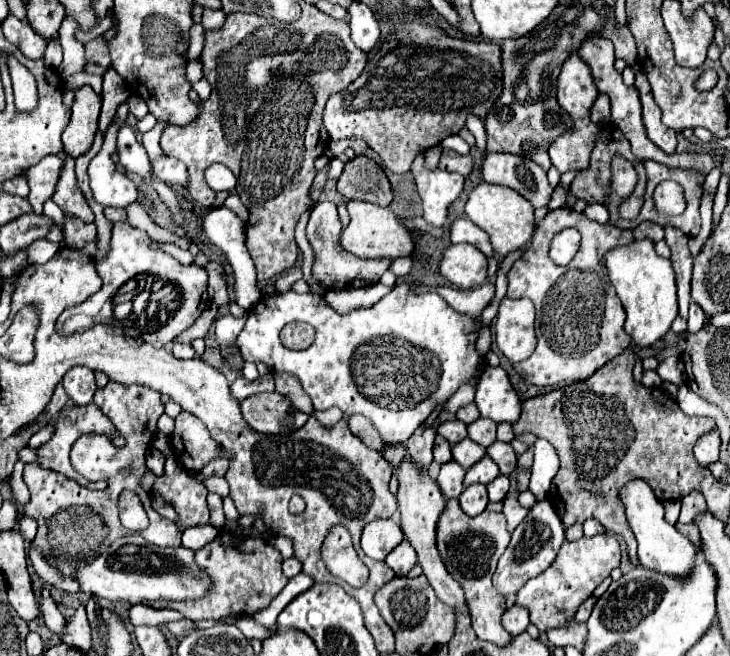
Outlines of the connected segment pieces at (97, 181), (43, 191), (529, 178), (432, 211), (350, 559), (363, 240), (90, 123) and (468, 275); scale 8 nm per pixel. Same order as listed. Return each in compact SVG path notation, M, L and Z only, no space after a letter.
M116 126L108 128L102 150L88 164L88 176L90 176L90 188L98 204L124 208L136 202L138 192L134 182L126 174L118 172L114 162L110 160L116 144L116 132L118 132Z
M44 156L36 166L32 166L26 174L30 184L30 206L40 216L42 206L48 198L52 198L56 190L56 182L60 178L60 170L64 160L60 156Z
M488 154L482 166L482 178L490 184L500 184L522 194L534 208L548 206L554 188L548 184L546 172L532 162L516 154Z
M426 150L416 154L410 172L414 174L418 194L424 204L424 218L434 228L444 226L448 206L460 196L464 186L464 176L454 172L440 172L426 168Z
M334 526L322 546L322 558L328 570L346 580L351 586L362 586L368 580L368 568L360 562L356 550L350 540L348 530L344 526Z
M350 200L350 224L340 234L340 244L346 252L360 256L360 258L400 258L412 256L414 242L410 240L410 232L400 224L400 220L392 214L392 210L380 208L376 204Z
M90 86L76 88L74 94L76 98L72 106L72 118L62 134L62 144L64 144L64 154L78 158L92 146L94 134L98 130L102 98Z
M452 244L440 258L440 274L458 288L474 288L486 280L488 260L472 244Z

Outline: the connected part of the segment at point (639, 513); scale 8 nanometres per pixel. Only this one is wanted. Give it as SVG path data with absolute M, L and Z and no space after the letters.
M632 480L628 482L628 486L620 490L620 498L626 506L630 528L638 540L640 566L672 578L686 578L696 566L698 550L684 534L680 534L672 524L664 520L664 506L656 500L656 496L652 494L652 488L644 480Z

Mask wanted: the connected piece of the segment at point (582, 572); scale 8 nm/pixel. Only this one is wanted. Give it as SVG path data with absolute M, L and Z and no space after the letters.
M598 534L592 538L582 536L576 542L564 542L558 552L556 562L544 570L544 574L528 580L516 598L516 604L528 608L530 622L546 632L550 628L560 628L572 620L576 606L584 602L584 598L592 596L594 588L610 576L614 568L620 566L620 544L612 534Z

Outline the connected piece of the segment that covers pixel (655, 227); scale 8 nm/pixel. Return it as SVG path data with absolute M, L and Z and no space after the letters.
M642 222L642 224L636 226L632 232L634 232L634 238L636 238L636 240L652 238L654 242L658 242L658 240L664 238L664 228L662 228L660 224L654 224L654 222Z

